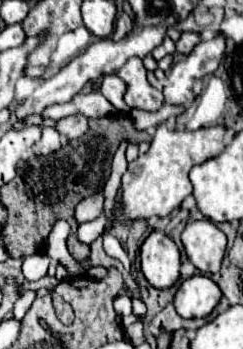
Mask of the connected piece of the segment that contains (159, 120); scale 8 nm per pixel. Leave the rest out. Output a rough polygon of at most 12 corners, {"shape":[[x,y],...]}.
{"shape":[[163,104],[157,112],[133,108],[129,112],[137,130],[153,130],[181,106]]}

